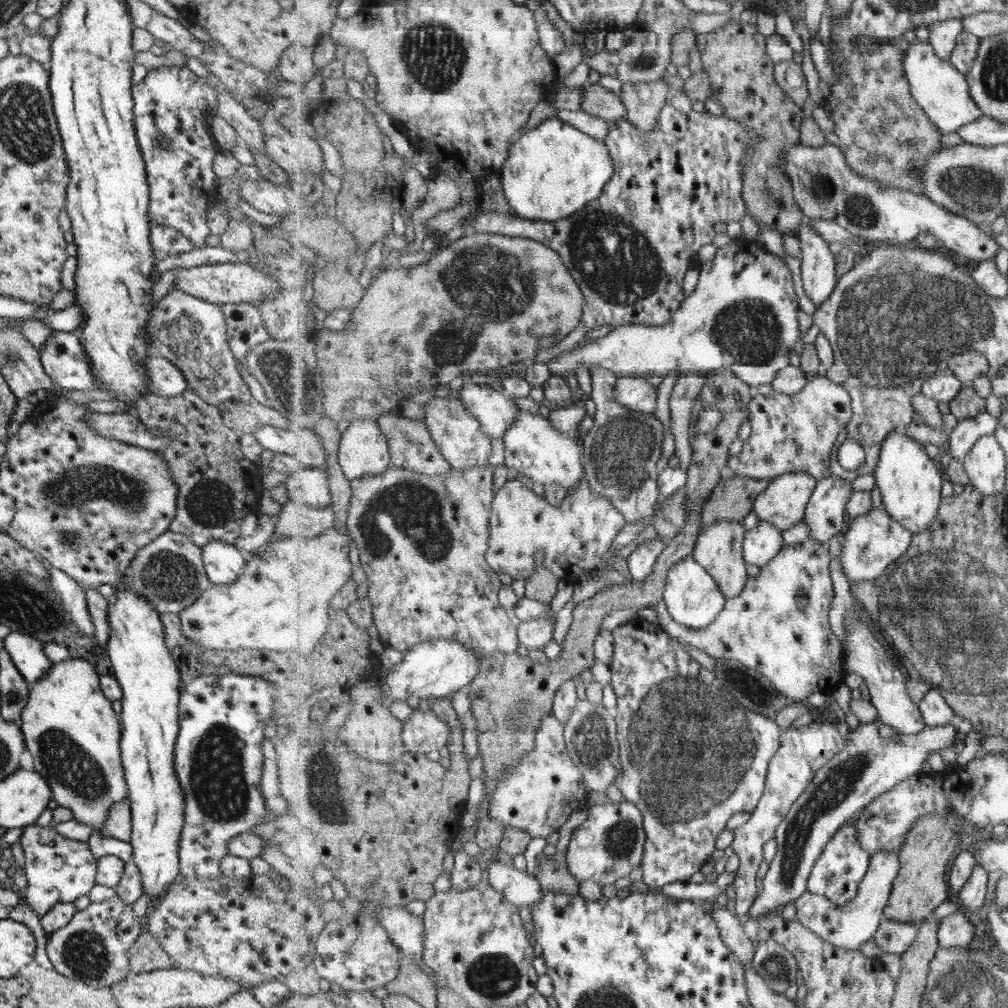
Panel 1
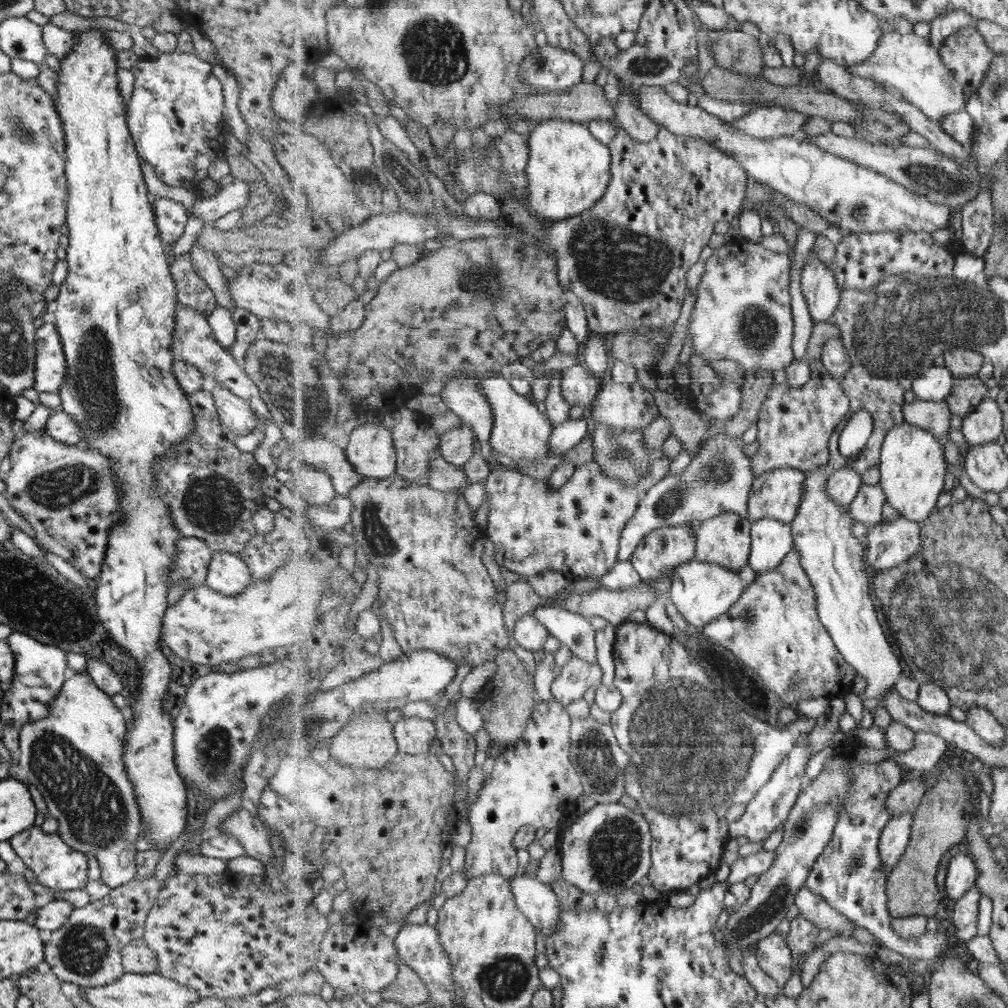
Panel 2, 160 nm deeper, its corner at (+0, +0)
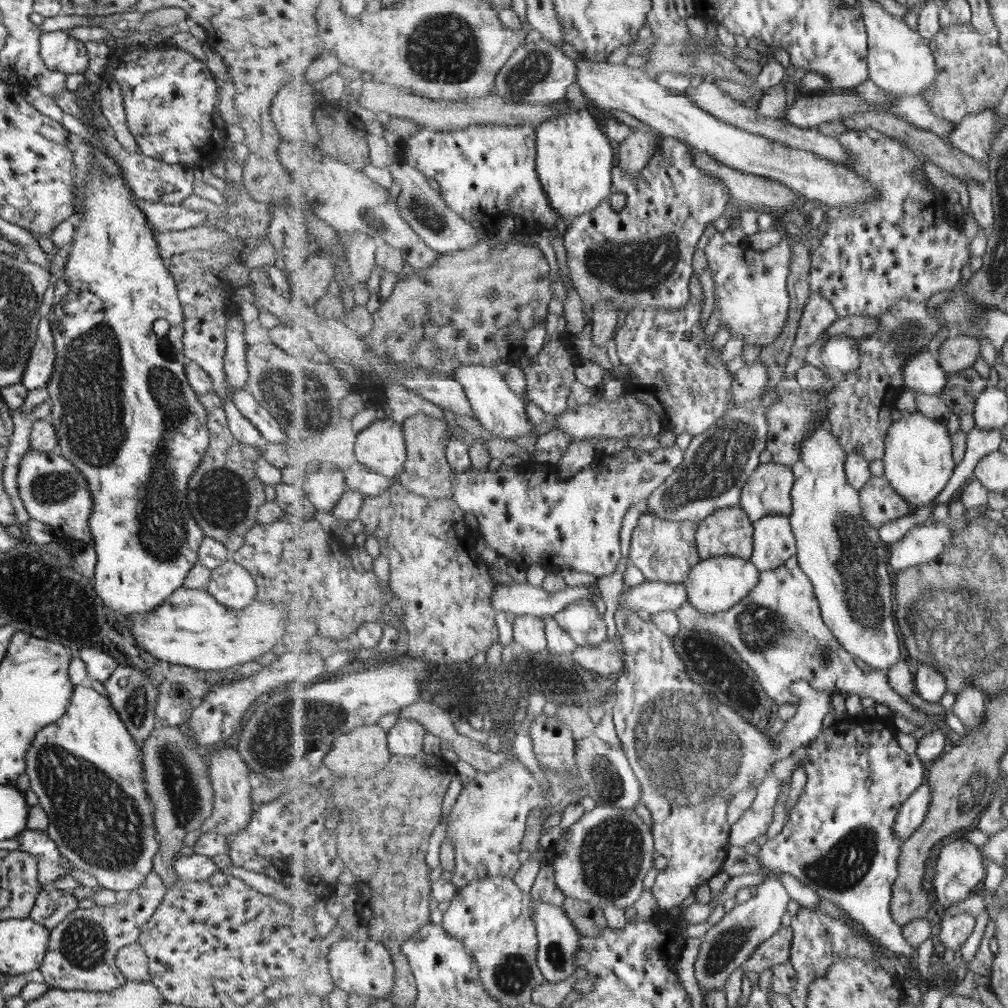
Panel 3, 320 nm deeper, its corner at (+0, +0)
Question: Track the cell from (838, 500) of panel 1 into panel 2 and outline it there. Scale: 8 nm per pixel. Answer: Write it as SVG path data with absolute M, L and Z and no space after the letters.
M849 462L843 469L832 473L828 482L828 493L838 505L849 507L863 485L861 473Z

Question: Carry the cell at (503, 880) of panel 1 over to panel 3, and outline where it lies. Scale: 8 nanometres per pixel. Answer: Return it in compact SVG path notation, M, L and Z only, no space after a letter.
M534 900L533 920L535 920L540 949L538 952L538 965L547 981L563 982L577 972L578 954L581 948L581 935L573 922L567 918L561 906L550 902Z

